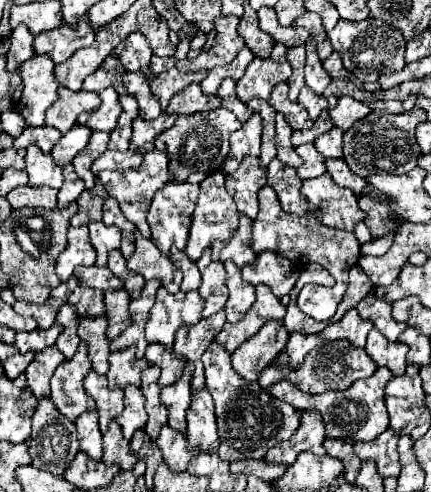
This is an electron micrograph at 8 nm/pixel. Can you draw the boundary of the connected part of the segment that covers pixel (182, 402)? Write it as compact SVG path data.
M187 363L183 375L171 387L161 389L161 403L169 411L169 427L181 433L185 431L185 413L191 403L191 391L189 391L191 377L193 377L193 363Z

